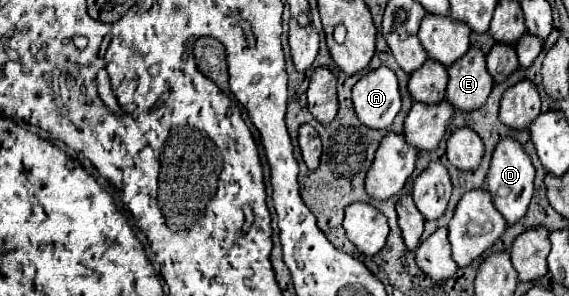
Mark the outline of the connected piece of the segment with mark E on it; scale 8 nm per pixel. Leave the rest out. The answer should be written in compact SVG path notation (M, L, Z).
M474 46L464 58L454 62L448 70L446 102L462 112L472 112L486 104L492 92L492 78L486 72L484 54Z

